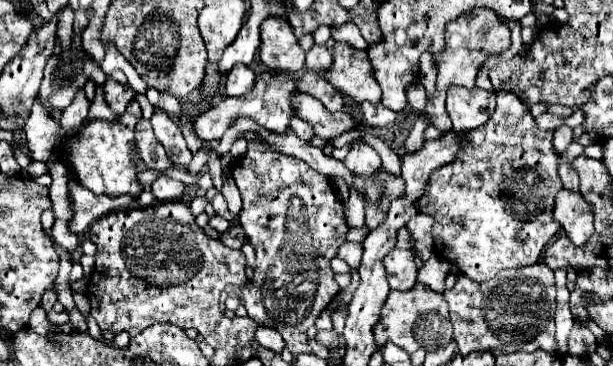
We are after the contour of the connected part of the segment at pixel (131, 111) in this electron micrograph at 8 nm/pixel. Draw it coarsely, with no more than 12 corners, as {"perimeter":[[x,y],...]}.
{"perimeter":[[132,100],[118,121],[64,141],[64,163],[94,195],[138,197]]}

